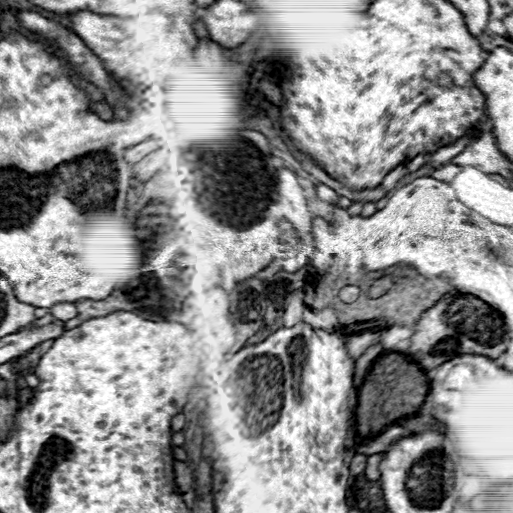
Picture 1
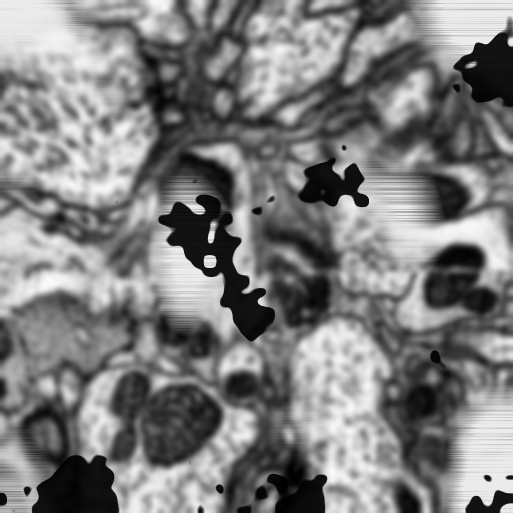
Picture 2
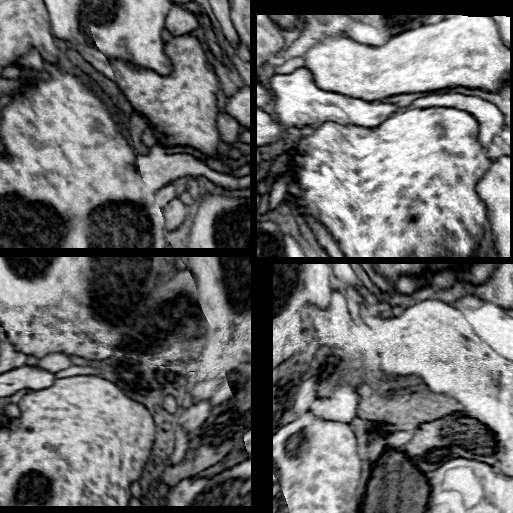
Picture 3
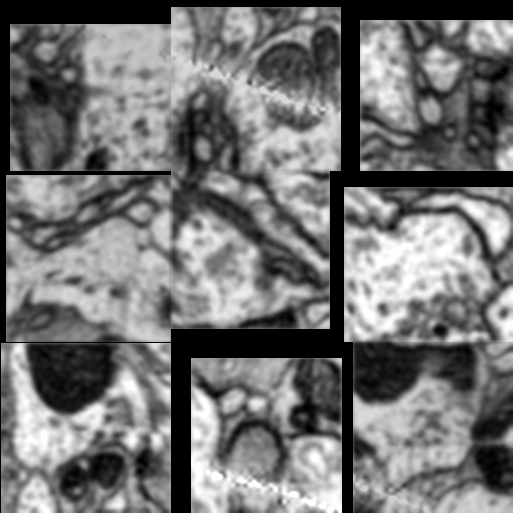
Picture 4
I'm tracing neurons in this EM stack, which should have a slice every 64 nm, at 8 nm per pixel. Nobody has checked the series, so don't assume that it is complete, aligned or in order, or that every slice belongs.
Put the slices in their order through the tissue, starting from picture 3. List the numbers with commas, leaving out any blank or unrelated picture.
3, 1, 4, 2

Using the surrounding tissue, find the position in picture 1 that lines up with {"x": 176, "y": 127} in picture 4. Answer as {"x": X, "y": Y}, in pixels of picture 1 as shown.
{"x": 151, "y": 448}

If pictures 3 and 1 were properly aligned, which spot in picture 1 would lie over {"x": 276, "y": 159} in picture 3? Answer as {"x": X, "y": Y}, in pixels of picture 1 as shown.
{"x": 262, "y": 62}

